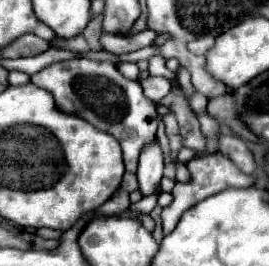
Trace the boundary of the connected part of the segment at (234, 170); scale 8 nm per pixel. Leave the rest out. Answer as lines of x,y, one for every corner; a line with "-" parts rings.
219,152
203,156
203,158
193,158
191,162
187,162
187,168
191,172
191,182
187,182
187,184
177,182
175,188
173,188
173,202
167,208
163,208
163,214
161,214
163,234
169,234
175,228
175,224
179,222
179,218
183,216
183,212
193,208
197,202
201,202
201,200
205,200
205,198
209,198
215,192
221,192
225,188
247,188
247,186
253,184
251,176
239,172
239,168
235,164
231,164
231,160
227,160

